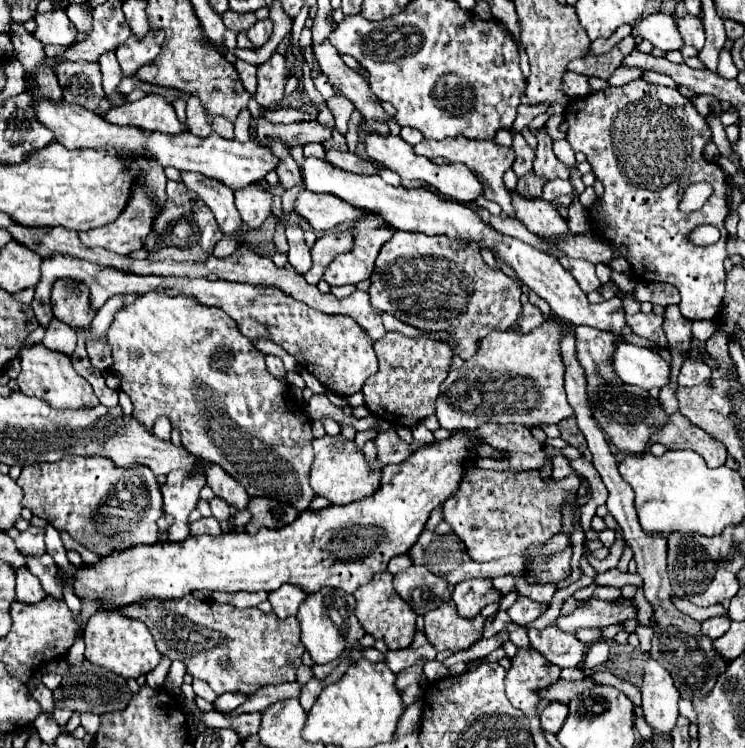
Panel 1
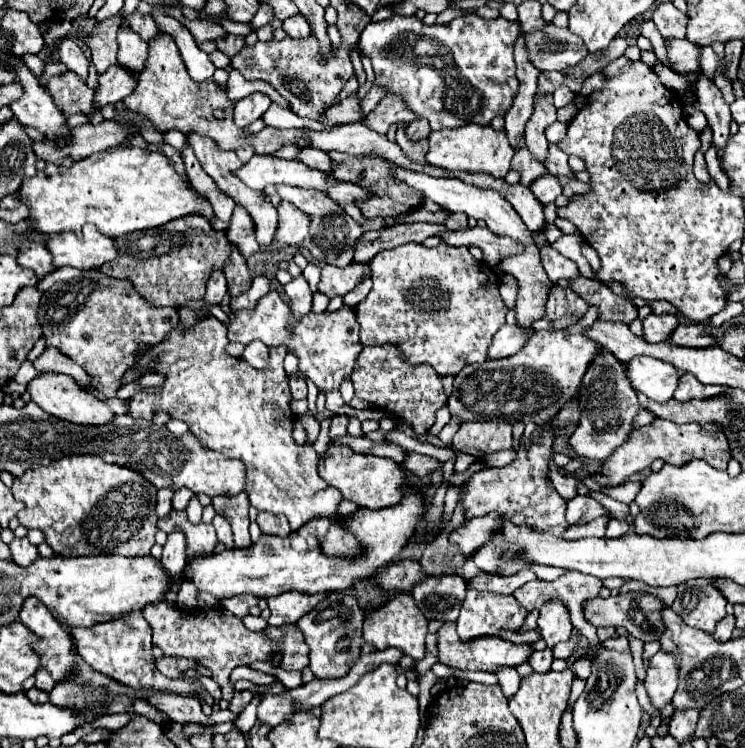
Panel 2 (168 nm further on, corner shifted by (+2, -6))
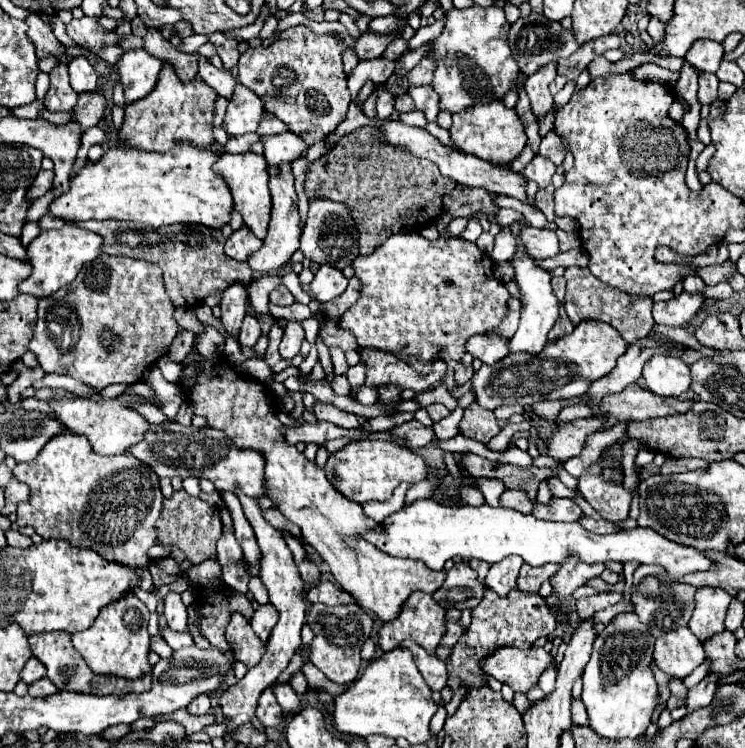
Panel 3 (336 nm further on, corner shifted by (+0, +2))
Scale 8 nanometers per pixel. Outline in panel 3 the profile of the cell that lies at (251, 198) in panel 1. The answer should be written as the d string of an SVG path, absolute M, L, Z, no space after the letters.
M248 226L240 228L238 232L234 232L228 240L226 240L226 246L224 246L224 254L234 258L234 260L240 260L244 262L252 252L256 252L258 248L262 246L262 240L258 240L252 230L248 230Z

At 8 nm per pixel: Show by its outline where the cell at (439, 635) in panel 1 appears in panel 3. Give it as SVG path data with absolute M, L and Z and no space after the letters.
M534 646L528 650L498 648L490 658L484 660L486 674L522 694L538 686L540 674L550 666L556 666L554 656L550 656L544 648Z

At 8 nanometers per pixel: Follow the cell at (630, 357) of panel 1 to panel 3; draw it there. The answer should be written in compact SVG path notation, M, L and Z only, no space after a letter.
M652 356L644 364L642 376L648 390L658 396L680 396L692 384L690 366L674 356Z

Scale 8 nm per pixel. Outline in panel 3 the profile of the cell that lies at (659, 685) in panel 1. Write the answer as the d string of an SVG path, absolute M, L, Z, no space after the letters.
M690 628L670 630L656 640L654 662L672 678L686 678L704 660L704 648Z

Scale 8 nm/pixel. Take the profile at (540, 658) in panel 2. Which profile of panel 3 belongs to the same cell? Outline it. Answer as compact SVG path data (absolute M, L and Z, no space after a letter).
M548 668L548 670L540 676L538 686L540 686L540 690L542 690L544 694L550 694L550 690L554 688L554 682L556 682L556 668Z

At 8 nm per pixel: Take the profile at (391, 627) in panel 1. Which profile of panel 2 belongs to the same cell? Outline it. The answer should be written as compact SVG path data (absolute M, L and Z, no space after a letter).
M400 592L394 594L386 604L366 610L364 612L364 626L362 626L362 638L376 646L376 650L386 648L398 648L406 656L412 656L414 660L420 660L424 656L424 638L428 634L428 620L420 612L420 608L414 604L410 594Z

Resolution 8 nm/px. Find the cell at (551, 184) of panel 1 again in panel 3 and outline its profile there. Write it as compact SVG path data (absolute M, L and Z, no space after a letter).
M534 156L532 162L524 168L524 176L528 180L538 182L540 188L546 188L550 184L554 172L556 172L556 166L548 158L544 158L544 156Z

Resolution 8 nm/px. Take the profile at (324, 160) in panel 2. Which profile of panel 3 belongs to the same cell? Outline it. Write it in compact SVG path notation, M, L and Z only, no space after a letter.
M280 132L274 136L262 136L260 142L264 144L264 156L268 160L268 164L276 166L284 160L292 162L300 156L300 152L308 150L308 146L302 142L302 138L298 138L292 132Z

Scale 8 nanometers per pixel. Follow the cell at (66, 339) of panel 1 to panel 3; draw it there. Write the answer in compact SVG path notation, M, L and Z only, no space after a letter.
M140 404L136 410L138 410L150 424L162 424L162 422L168 420L168 418L166 418L158 408L154 408L152 404Z

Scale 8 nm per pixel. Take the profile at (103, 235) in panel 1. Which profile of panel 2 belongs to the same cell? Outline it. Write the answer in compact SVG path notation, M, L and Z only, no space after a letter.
M85 224L82 234L76 236L72 232L54 234L48 242L48 250L54 256L54 266L74 266L80 270L100 268L104 262L110 262L118 256L114 250L114 240L98 234L93 224Z

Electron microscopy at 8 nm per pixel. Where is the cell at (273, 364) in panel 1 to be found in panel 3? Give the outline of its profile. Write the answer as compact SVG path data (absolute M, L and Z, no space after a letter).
M246 316L242 322L242 330L240 330L240 346L252 348L260 338L260 322L254 316Z

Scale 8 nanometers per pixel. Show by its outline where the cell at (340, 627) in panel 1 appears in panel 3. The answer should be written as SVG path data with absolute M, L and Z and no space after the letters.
M312 604L306 616L314 636L314 642L310 646L310 662L320 668L320 672L338 684L352 684L358 678L360 670L360 650L362 644L370 638L374 620L360 610L360 606L324 606L324 604Z

